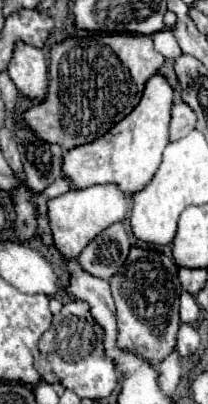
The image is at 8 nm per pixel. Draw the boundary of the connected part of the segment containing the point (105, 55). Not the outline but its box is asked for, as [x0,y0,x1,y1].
[24,35,164,151]

